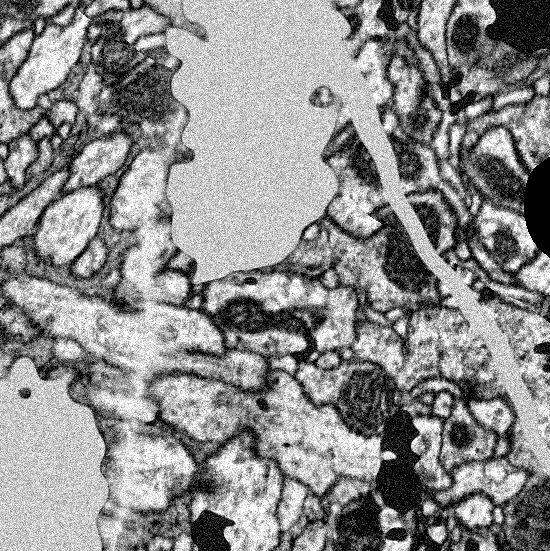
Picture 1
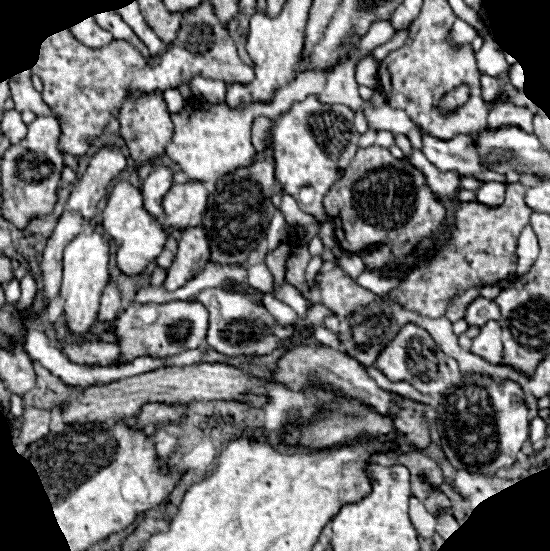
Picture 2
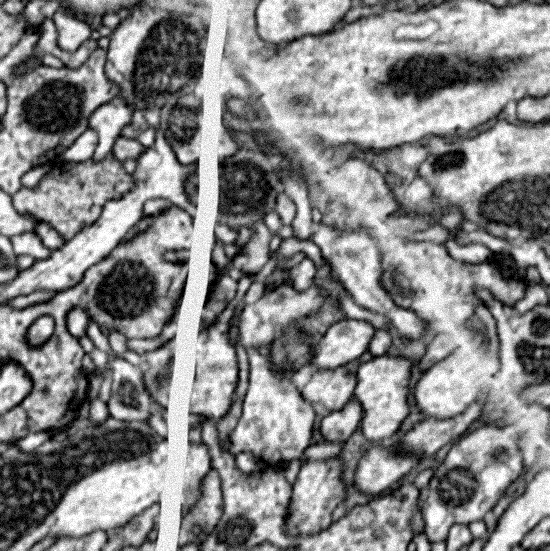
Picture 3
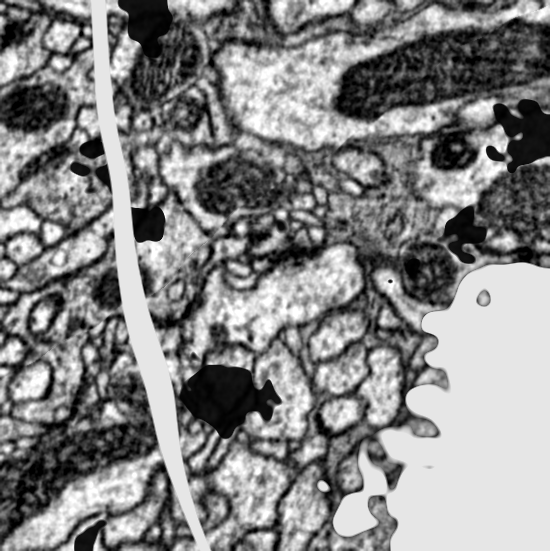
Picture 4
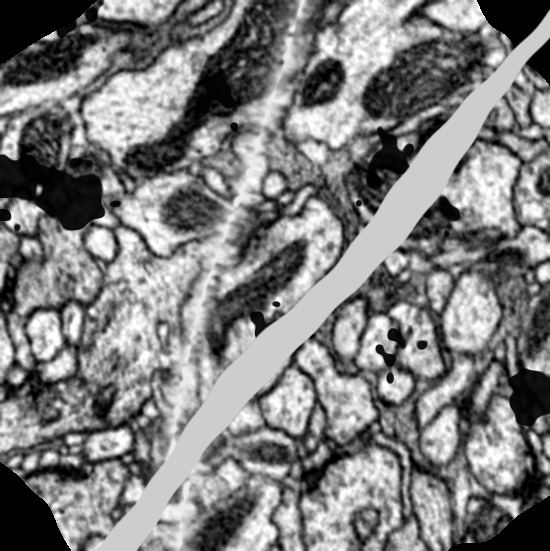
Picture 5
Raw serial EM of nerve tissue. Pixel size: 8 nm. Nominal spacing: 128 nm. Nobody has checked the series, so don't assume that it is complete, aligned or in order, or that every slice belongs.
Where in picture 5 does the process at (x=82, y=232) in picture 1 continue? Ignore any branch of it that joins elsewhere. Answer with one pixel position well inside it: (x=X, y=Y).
(x=472, y=318)

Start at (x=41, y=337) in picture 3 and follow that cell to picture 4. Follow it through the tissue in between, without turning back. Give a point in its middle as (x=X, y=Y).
(x=41, y=319)

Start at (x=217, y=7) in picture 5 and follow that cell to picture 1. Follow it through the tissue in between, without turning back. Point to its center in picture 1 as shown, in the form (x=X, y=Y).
(x=159, y=549)

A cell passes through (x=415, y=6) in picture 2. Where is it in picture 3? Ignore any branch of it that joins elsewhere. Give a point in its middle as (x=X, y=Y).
(x=33, y=442)

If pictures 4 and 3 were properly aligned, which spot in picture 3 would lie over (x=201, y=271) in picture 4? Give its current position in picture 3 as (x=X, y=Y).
(x=179, y=281)

